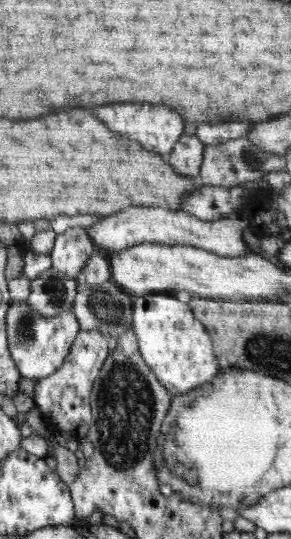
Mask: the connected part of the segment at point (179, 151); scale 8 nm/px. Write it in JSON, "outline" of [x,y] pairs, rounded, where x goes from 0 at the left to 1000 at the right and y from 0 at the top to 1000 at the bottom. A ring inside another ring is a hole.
{"outline":[[[632,249],[612,258],[608,269],[574,293],[605,319],[646,327],[680,327],[704,273],[708,267],[694,265],[677,252],[646,254]]]}

